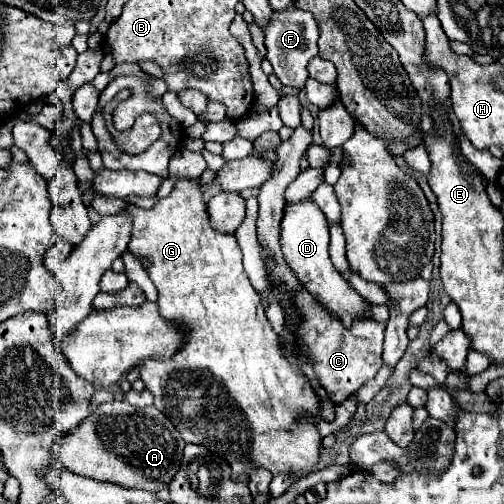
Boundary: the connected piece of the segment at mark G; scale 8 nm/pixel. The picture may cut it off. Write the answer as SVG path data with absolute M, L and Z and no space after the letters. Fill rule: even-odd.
M178 179L172 193L160 199L154 209L128 207L126 211L134 217L128 251L138 259L150 259L148 275L158 289L160 315L176 319L176 323L188 323L188 343L172 359L148 359L138 367L140 379L154 395L154 405L172 419L186 443L204 445L220 455L232 467L232 479L240 479L242 473L250 477L250 471L258 467L272 471L272 475L286 471L294 481L302 479L320 461L322 437L314 421L300 423L298 417L304 413L304 419L320 419L322 401L310 387L308 377L298 373L284 357L280 337L268 323L260 297L242 267L236 237L210 227L200 185L188 179Z

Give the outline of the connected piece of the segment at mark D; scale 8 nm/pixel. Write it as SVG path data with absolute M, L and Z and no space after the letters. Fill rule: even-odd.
M312 197L304 199L304 203L290 203L284 209L284 217L280 223L280 247L286 263L296 273L298 281L324 305L328 311L340 315L344 327L350 327L356 317L366 317L368 303L342 279L342 275L334 269L328 255L328 223L320 207L312 203Z

